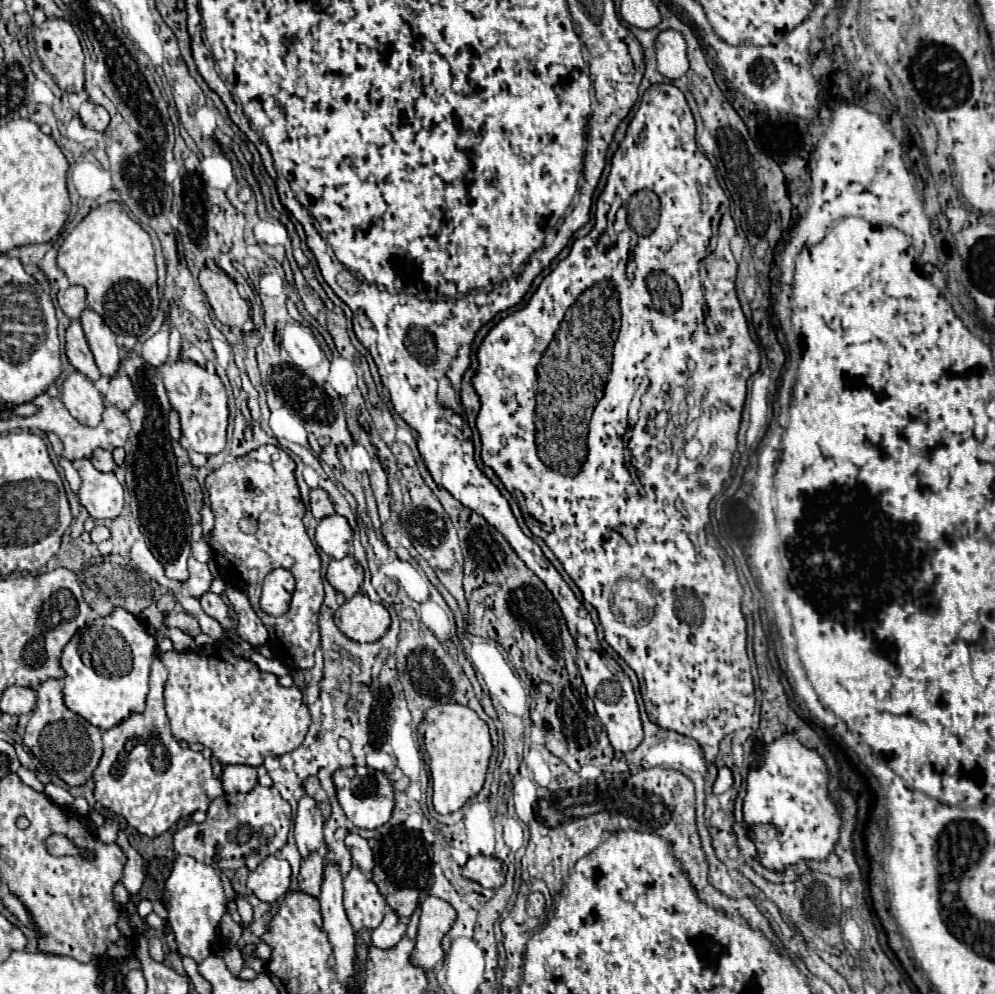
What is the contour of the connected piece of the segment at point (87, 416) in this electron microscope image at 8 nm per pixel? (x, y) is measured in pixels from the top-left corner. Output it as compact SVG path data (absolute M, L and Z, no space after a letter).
M71 372L63 384L61 400L75 420L85 426L97 426L103 414L103 396L91 380L79 372Z

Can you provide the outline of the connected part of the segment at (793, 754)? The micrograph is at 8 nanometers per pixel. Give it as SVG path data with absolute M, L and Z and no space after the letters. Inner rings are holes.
M783 734L773 744L767 744L761 768L749 772L743 812L749 836L757 844L763 866L769 870L781 870L809 858L823 860L839 838L841 818L827 794L825 762L791 734Z

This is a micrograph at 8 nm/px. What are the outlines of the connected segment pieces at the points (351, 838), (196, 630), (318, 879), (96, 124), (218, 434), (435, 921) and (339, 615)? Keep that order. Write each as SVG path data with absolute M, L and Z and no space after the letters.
M349 834L345 838L345 844L347 844L347 848L349 848L351 856L353 856L353 862L361 870L365 870L365 872L373 870L373 852L371 852L371 848L369 848L365 838L361 838L359 834Z
M181 610L181 612L171 612L171 614L167 614L165 624L167 624L167 626L181 628L183 632L189 632L193 638L201 634L201 628L199 628L197 618L191 616L191 614L187 614L187 612L183 612L183 610Z
M313 852L309 858L305 858L301 862L301 872L299 872L299 890L317 898L321 892L321 882L323 882L323 870L325 870L325 862L321 858L321 854Z
M83 102L79 108L79 118L87 128L93 128L97 132L105 132L109 124L109 112L103 106L97 106L93 102Z
M177 358L173 364L161 366L159 372L163 374L163 384L167 388L171 406L181 416L181 432L187 438L189 446L201 454L221 452L227 444L227 418L229 418L227 392L221 378L197 366L195 362L183 358Z
M427 896L421 904L421 920L417 932L417 944L411 954L411 962L423 970L433 970L445 958L441 948L443 936L451 930L457 912L441 898Z
M357 592L353 598L345 600L343 606L339 606L335 612L335 624L355 642L375 642L389 630L391 618L383 604L371 602L367 594Z

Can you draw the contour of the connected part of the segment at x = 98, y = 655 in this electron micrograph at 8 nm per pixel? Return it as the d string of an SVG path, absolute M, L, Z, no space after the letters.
M119 608L107 618L97 618L93 626L85 626L79 630L73 640L65 646L63 656L61 656L61 666L65 670L65 704L69 710L75 714L83 716L87 722L101 730L109 730L129 718L135 712L145 710L145 696L149 692L149 670L151 662L157 656L157 642L155 636L147 630L147 626L127 610Z

